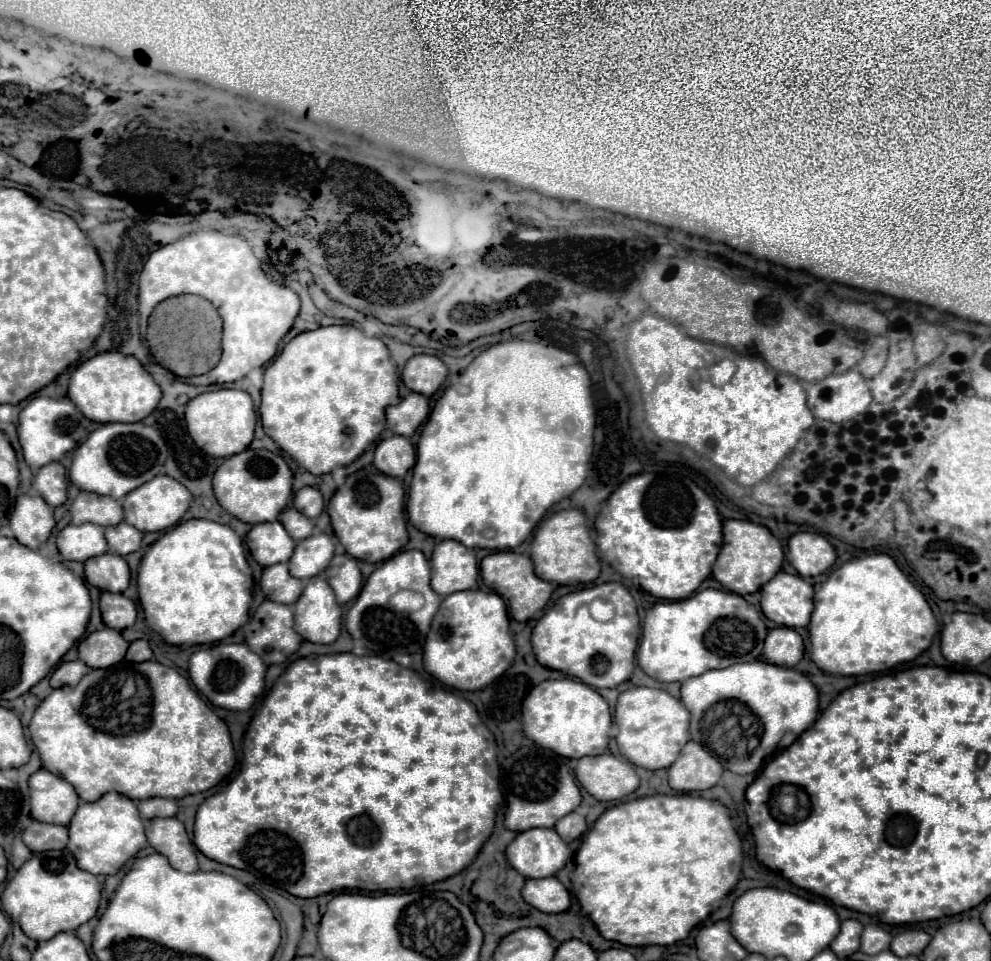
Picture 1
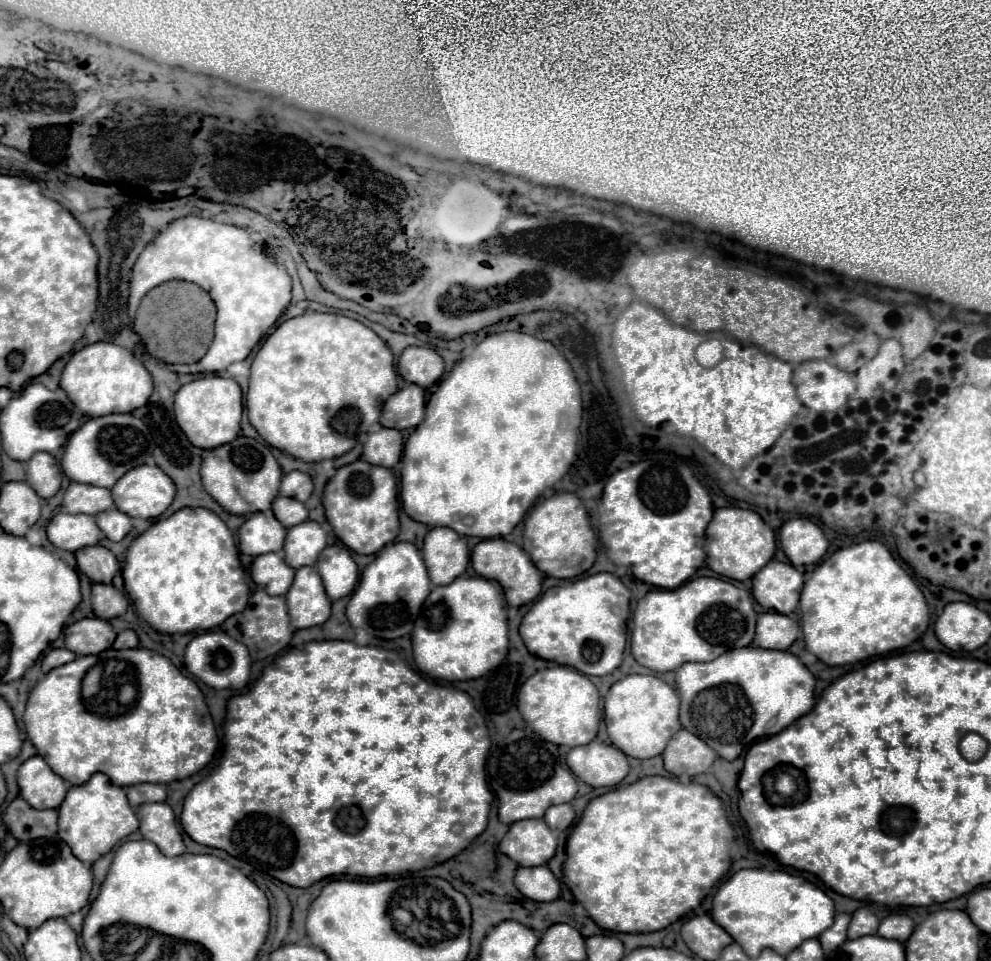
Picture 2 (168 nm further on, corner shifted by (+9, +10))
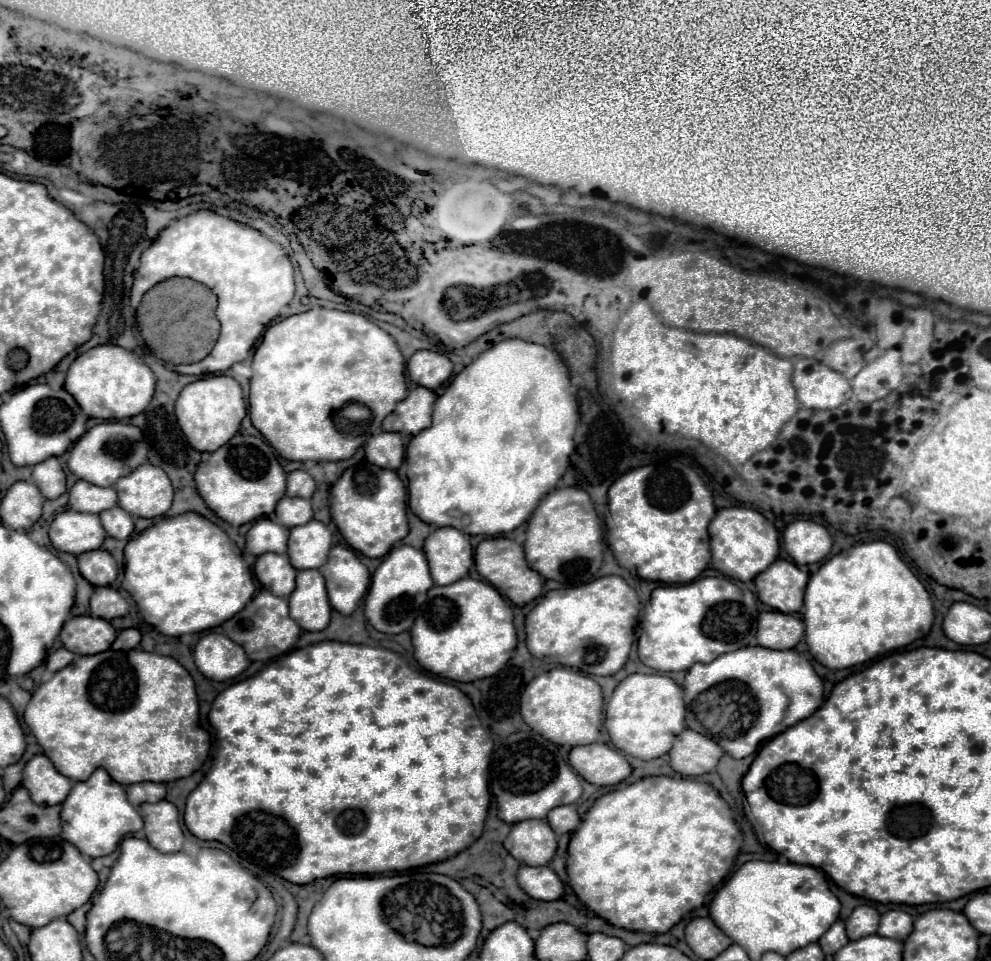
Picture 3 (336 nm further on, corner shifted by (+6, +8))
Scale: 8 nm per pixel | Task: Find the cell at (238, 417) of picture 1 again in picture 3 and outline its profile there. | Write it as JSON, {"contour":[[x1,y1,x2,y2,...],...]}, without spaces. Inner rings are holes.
{"contour":[[208,376,188,384,176,400,176,418,178,426,186,434,186,440,198,452,214,452,224,446,240,428,242,418,246,416,246,404,240,384,230,376]]}

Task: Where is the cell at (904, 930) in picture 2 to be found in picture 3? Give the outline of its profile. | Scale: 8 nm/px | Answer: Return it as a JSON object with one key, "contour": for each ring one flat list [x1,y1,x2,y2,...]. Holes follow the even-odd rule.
{"contour":[[890,910,880,918,878,934,894,940,906,940,908,932,912,932,912,916,902,910]]}

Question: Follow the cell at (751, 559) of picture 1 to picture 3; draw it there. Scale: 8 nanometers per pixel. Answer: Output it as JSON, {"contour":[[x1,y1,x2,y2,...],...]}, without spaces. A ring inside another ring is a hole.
{"contour":[[744,506,722,508,708,526,712,568,728,578,750,582,778,558,778,532,760,512]]}

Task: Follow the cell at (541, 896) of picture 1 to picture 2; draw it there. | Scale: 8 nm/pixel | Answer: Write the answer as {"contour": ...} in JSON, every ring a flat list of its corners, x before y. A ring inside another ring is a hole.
{"contour":[[519,866,515,874,515,886,523,896,537,902,551,902,561,894,560,881,553,876,553,872,547,866,535,868]]}

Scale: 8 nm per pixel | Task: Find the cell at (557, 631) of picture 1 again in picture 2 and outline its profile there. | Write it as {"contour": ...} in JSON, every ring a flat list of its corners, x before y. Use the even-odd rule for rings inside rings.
{"contour":[[599,572,593,576,563,580,561,585,549,588,531,606,531,610,521,620,519,634,527,650,543,660,553,660,557,664,571,666,589,676,605,676,611,674,615,668,619,668,623,660,623,650,627,644,627,618,631,612,629,602,631,592,615,574]]}

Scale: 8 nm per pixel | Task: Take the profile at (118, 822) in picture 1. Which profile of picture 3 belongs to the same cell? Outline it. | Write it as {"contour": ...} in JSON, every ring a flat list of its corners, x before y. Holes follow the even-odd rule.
{"contour":[[98,768,88,780,76,782,68,798,62,802,62,838,74,844,84,856,100,858,112,854,126,834,142,828,142,818,128,802,126,786,116,784,104,768]]}

